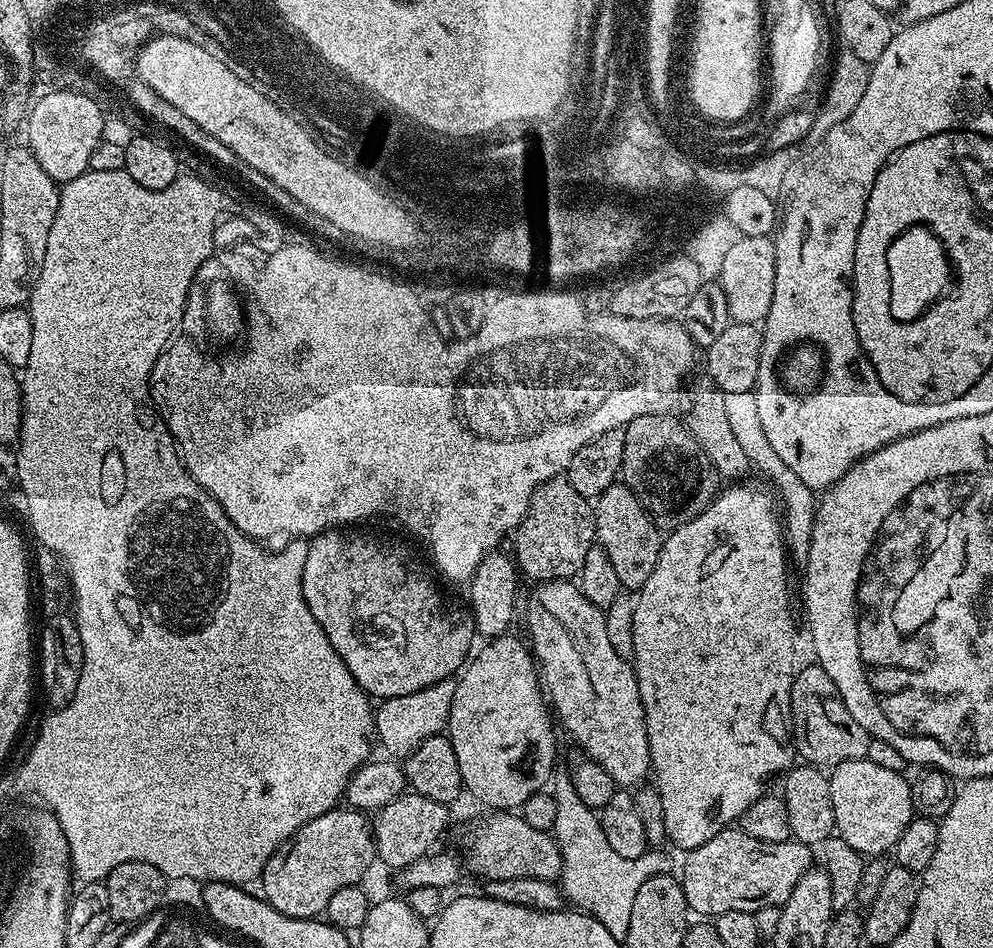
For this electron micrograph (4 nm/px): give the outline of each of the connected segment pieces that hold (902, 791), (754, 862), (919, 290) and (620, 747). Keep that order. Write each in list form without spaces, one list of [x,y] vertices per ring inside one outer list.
[[[869,760],[842,762],[831,769],[828,785],[834,802],[836,832],[849,846],[854,846],[865,858],[880,858],[896,847],[902,830],[914,818],[911,802],[911,783],[894,770],[874,766]]]
[[[739,827],[724,828],[710,842],[702,842],[702,846],[691,849],[684,860],[684,876],[679,877],[684,887],[686,902],[693,913],[700,918],[715,918],[726,914],[726,910],[742,910],[757,912],[763,908],[780,908],[794,894],[794,886],[808,869],[813,867],[814,852],[807,844],[799,844],[797,840],[786,842],[758,842],[758,838],[750,838],[750,834],[740,831]]]
[[[917,226],[894,238],[888,251],[888,283],[890,310],[908,318],[919,316],[945,295],[950,284],[948,255],[940,239],[929,228]]]
[[[571,579],[545,580],[537,583],[533,588],[536,589],[533,590],[532,597],[528,600],[528,632],[532,635],[532,640],[530,639],[530,651],[538,665],[540,682],[547,699],[550,701],[551,707],[554,709],[555,719],[559,723],[561,720],[564,723],[565,730],[580,743],[580,748],[584,751],[583,755],[587,759],[593,760],[598,766],[602,766],[602,770],[606,770],[606,774],[610,774],[610,778],[617,786],[643,785],[647,781],[644,779],[649,779],[652,771],[652,759],[650,758],[650,746],[646,738],[644,707],[642,706],[640,691],[638,690],[635,667],[629,661],[618,658],[618,654],[614,654],[614,646],[610,646],[610,637],[606,634],[606,618],[603,611],[598,606],[594,606],[594,602],[590,602],[590,598],[586,598]]]

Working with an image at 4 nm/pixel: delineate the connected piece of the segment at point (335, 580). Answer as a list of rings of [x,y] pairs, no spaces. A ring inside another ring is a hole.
[[[330,528],[326,532],[319,532],[317,536],[311,537],[307,541],[308,553],[306,554],[306,566],[302,570],[302,594],[306,598],[306,606],[310,614],[326,630],[326,638],[330,638],[330,646],[346,662],[350,674],[358,682],[358,686],[363,692],[368,693],[369,697],[379,698],[381,701],[394,698],[398,695],[414,694],[415,691],[422,690],[424,687],[433,686],[435,683],[442,682],[455,677],[457,673],[465,667],[469,659],[470,651],[468,647],[472,644],[474,637],[474,625],[471,615],[460,612],[451,612],[444,605],[444,596],[436,589],[436,584],[424,573],[424,568],[412,557],[412,552],[404,544],[399,544],[396,540],[391,540],[388,536],[375,536],[372,532],[356,532],[360,530],[341,530]]]

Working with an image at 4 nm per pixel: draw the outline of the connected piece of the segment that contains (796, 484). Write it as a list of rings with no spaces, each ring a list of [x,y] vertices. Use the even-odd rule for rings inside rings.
[[[755,391],[746,394],[724,394],[724,397],[726,398],[726,415],[730,421],[731,430],[737,436],[749,465],[755,471],[757,468],[773,484],[771,487],[778,495],[779,501],[781,498],[784,502],[782,531],[786,537],[786,550],[795,567],[803,570],[810,558],[810,542],[814,538],[817,493],[810,486],[806,486],[806,482],[802,482],[802,478],[798,478],[798,474],[794,474],[794,470],[790,470],[790,466],[786,466],[786,462],[782,462],[782,458],[778,458],[778,454],[774,454],[774,449],[770,447],[770,441],[766,439],[766,430],[762,430]]]

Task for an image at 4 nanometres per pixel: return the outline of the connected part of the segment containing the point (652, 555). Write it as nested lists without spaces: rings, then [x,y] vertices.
[[[623,482],[610,485],[601,496],[595,497],[594,515],[598,547],[604,551],[606,558],[610,558],[610,563],[618,573],[621,589],[639,590],[646,578],[654,574],[662,543],[661,529],[656,527],[654,521],[648,517],[648,511]]]

